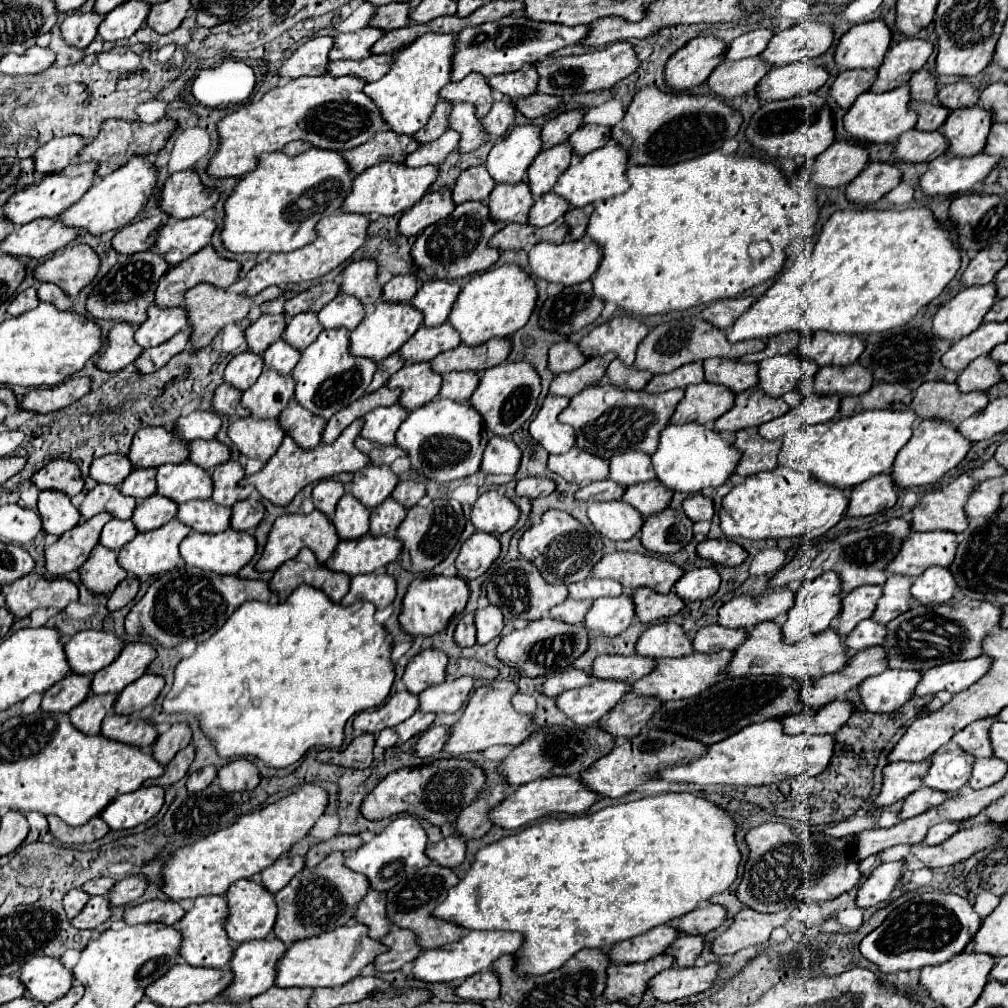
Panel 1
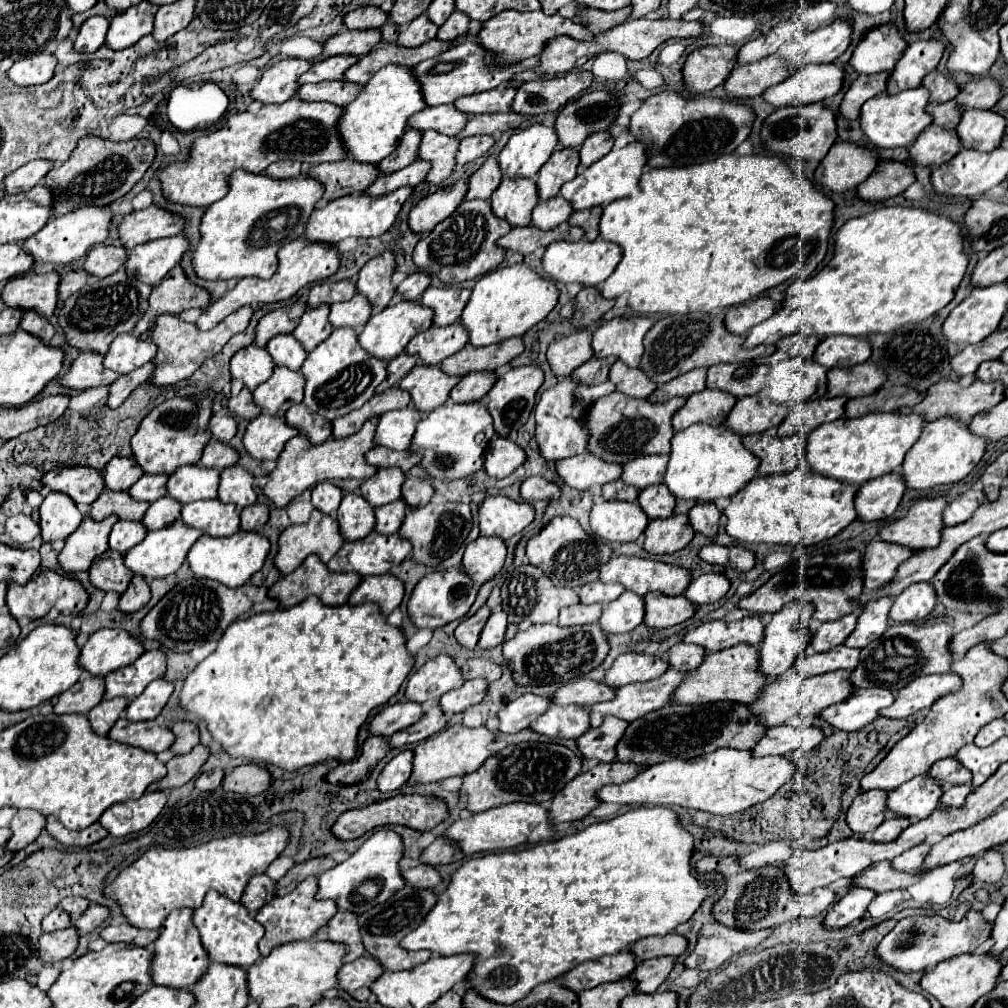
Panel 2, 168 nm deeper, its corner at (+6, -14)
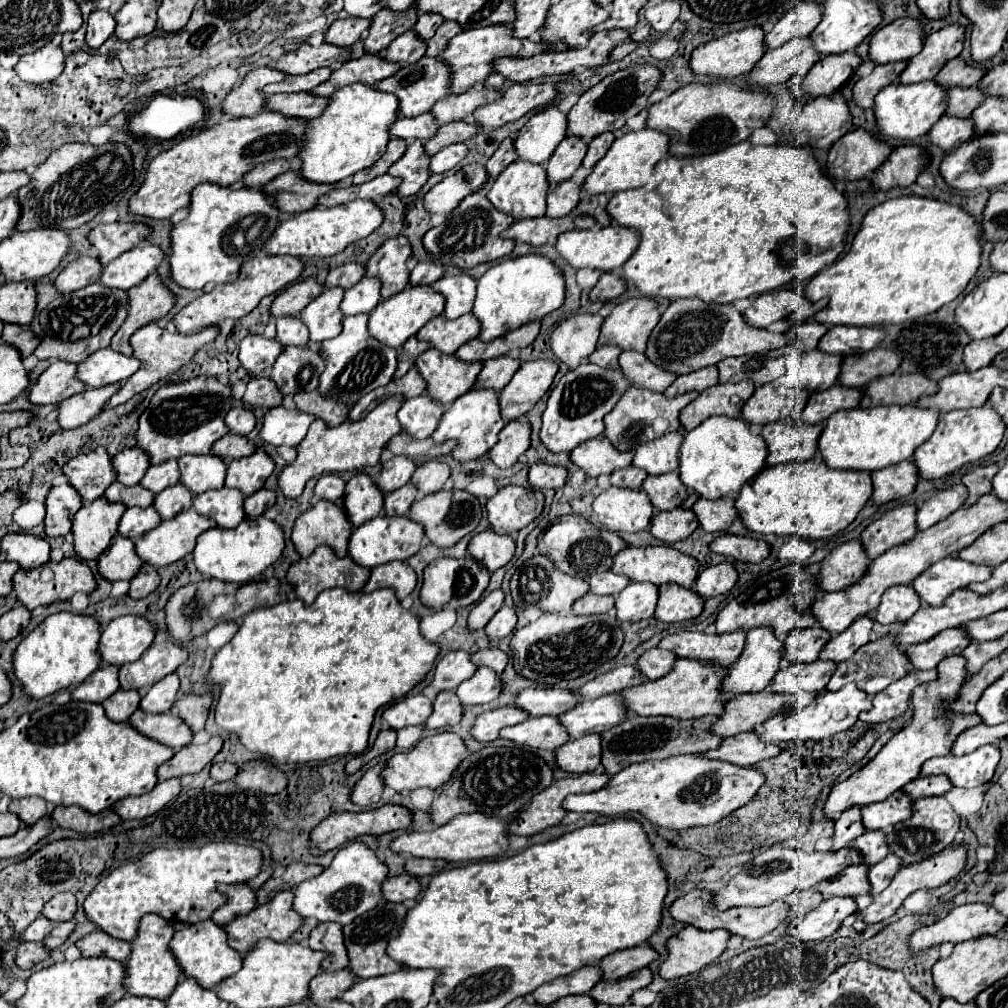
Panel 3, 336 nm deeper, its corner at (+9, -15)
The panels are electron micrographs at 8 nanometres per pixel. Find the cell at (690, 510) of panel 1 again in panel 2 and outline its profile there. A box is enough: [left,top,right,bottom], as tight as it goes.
[689,502,723,538]

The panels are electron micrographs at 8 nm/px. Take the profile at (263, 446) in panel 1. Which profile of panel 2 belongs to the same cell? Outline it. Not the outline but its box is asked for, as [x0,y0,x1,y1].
[243,414,299,460]

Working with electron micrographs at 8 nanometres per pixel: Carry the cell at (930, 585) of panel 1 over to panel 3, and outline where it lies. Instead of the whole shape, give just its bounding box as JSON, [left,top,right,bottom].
[876,585,920,625]

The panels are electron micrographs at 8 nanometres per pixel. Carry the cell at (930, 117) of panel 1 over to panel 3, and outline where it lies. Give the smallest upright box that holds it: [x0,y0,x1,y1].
[944,87,984,119]

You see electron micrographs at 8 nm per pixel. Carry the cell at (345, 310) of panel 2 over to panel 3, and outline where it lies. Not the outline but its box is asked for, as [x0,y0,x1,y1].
[340,277,380,317]

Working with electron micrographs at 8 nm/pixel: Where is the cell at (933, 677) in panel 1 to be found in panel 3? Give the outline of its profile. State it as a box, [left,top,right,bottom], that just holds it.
[860,669,936,723]

